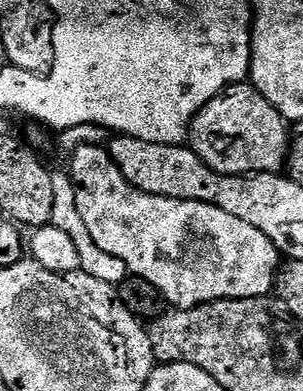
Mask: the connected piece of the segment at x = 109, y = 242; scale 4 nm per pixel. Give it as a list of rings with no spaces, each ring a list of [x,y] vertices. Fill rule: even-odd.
[[[94,144],[82,145],[73,153],[70,166],[72,185],[76,191],[78,213],[82,215],[83,224],[90,231],[94,245],[104,250],[105,253],[113,254],[114,257],[124,261],[128,266],[129,272],[135,278],[150,281],[150,285],[154,285],[154,289],[158,289],[158,293],[162,293],[164,300],[173,308],[197,307],[203,303],[217,303],[219,299],[259,299],[267,296],[273,290],[276,273],[282,267],[282,256],[279,249],[270,241],[270,237],[266,237],[266,233],[262,233],[260,229],[254,229],[254,225],[241,221],[239,217],[234,217],[234,213],[226,213],[226,209],[218,209],[218,205],[142,193],[134,185],[130,185],[130,181],[126,181],[126,177],[122,177],[118,165],[112,160],[112,156],[108,154],[103,146]]]

